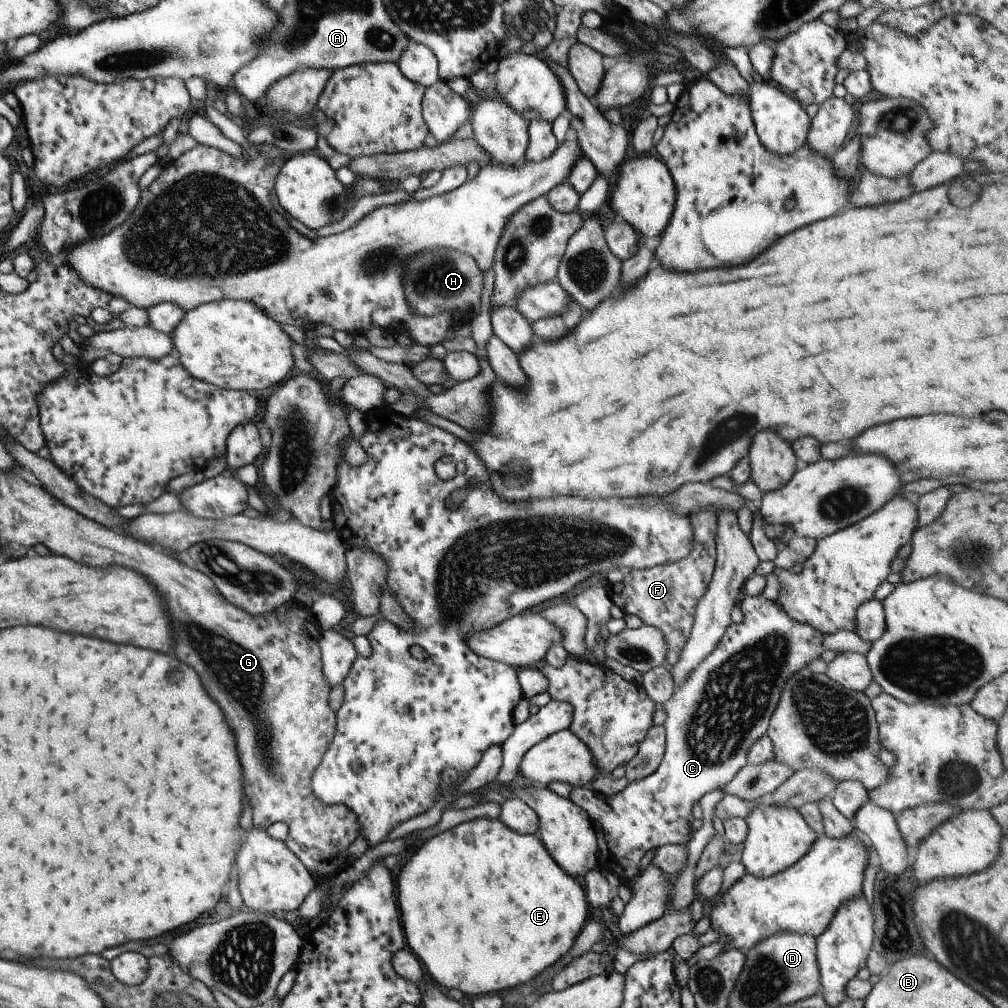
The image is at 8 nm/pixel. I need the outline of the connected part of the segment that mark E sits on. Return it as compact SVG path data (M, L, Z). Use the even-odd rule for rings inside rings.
M487 817L462 822L425 839L415 848L413 854L410 853L409 860L403 864L395 883L397 883L397 904L399 904L398 915L407 942L406 948L425 966L427 974L433 978L438 987L457 988L466 1001L481 995L497 995L505 988L515 988L533 981L567 954L583 928L589 911L582 883L561 870L561 867L549 856L537 835L517 834L501 821Z

